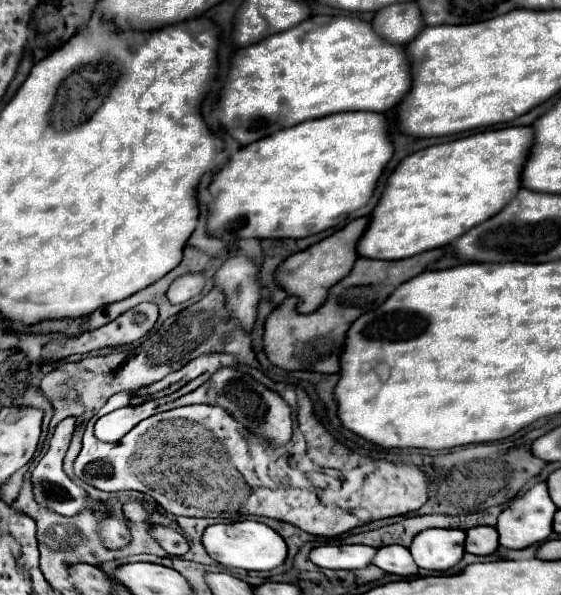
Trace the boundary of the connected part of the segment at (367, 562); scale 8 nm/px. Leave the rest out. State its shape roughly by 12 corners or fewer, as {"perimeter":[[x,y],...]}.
{"perimeter":[[325,544],[311,550],[317,566],[357,570],[373,564],[377,548]]}

